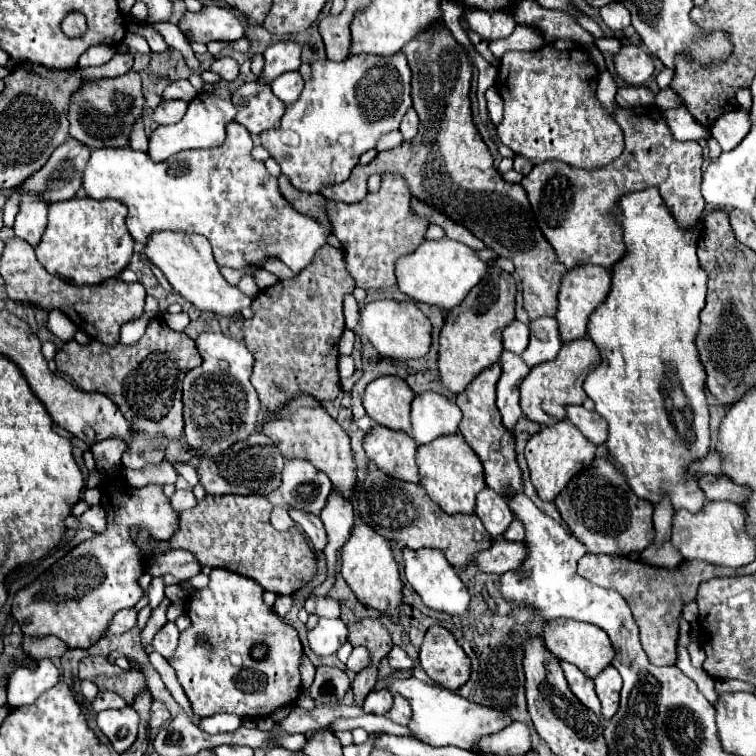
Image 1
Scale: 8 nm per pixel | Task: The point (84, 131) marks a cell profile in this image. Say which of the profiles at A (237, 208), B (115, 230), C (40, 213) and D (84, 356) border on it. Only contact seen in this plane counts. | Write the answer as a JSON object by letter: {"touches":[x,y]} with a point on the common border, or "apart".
{"A":{"touches":[111,147]},"B":"apart","C":"apart","D":"apart"}

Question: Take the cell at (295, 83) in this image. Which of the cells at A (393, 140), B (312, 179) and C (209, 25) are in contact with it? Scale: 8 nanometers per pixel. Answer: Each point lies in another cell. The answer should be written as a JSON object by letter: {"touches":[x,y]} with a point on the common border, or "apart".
{"A":"apart","B":{"touches":[299,95]},"C":"apart"}

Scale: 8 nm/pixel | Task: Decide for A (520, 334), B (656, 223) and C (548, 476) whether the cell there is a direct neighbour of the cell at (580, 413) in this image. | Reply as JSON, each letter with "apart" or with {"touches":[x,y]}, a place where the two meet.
{"A":"apart","B":{"touches":[604,421]},"C":{"touches":[581,431]}}

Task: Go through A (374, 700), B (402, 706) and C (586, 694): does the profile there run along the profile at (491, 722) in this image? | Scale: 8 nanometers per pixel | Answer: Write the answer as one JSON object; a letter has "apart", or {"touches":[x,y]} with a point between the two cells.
{"A":{"touches":[388,690]},"B":{"touches":[408,703]},"C":"apart"}

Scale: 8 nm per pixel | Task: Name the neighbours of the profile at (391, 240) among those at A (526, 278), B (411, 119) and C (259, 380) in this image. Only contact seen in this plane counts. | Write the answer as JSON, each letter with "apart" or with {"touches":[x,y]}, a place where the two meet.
{"A":{"touches":[403,180]},"B":"apart","C":{"touches":[347,267]}}

